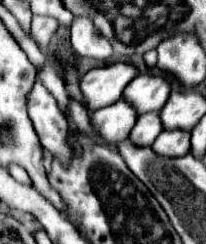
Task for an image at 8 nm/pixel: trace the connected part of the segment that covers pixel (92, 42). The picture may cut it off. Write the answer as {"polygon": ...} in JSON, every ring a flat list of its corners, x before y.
{"polygon":[[75,18,71,24,71,46,79,56,93,60,107,60,113,54,107,38,99,34,91,18]]}

